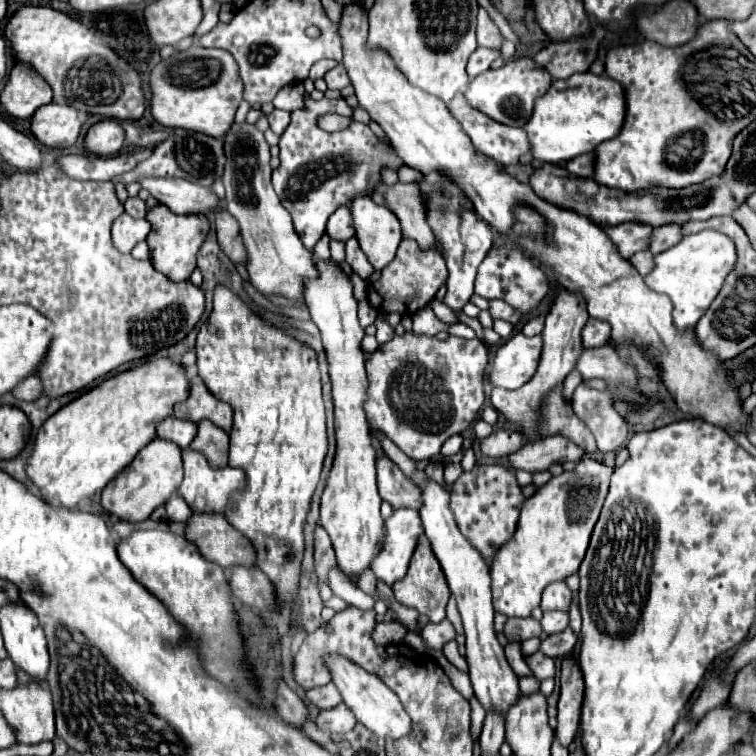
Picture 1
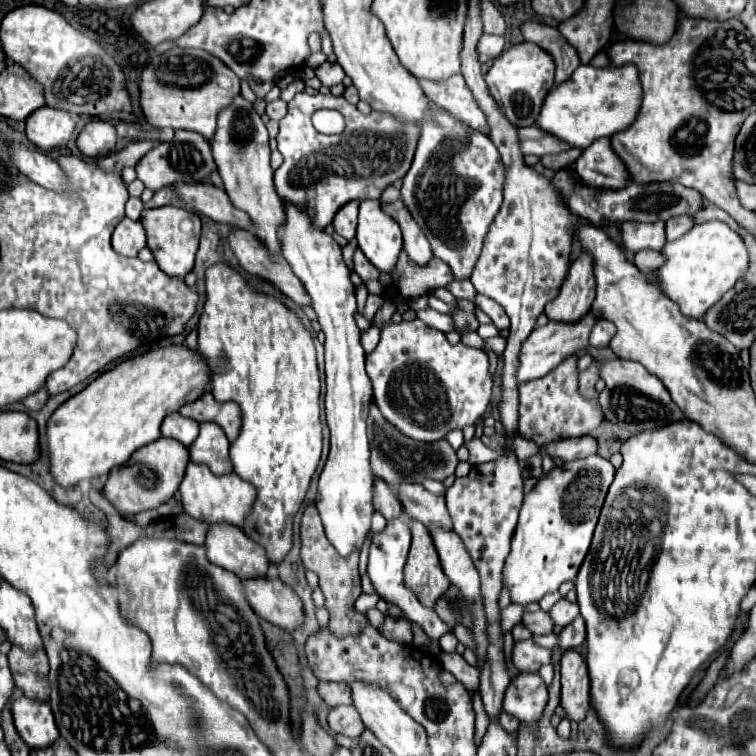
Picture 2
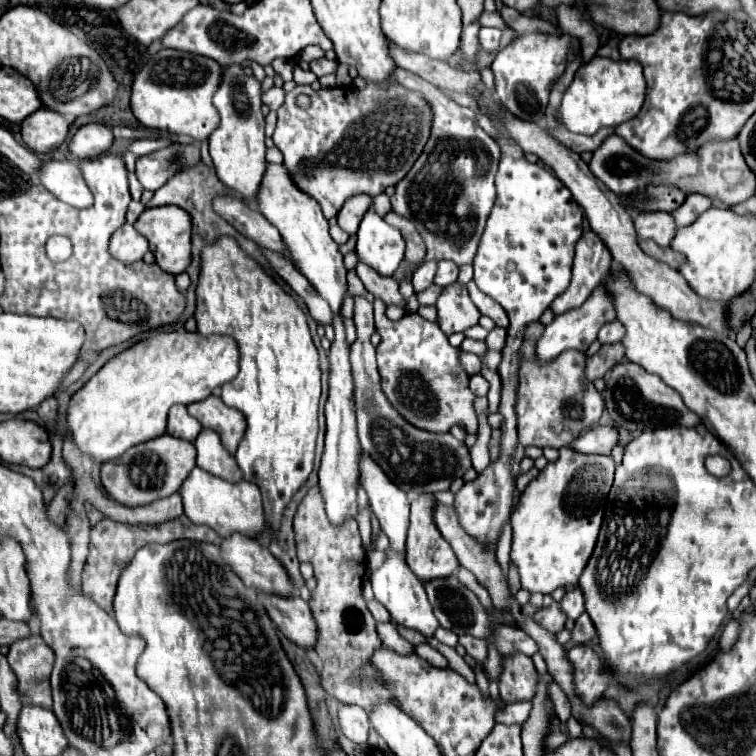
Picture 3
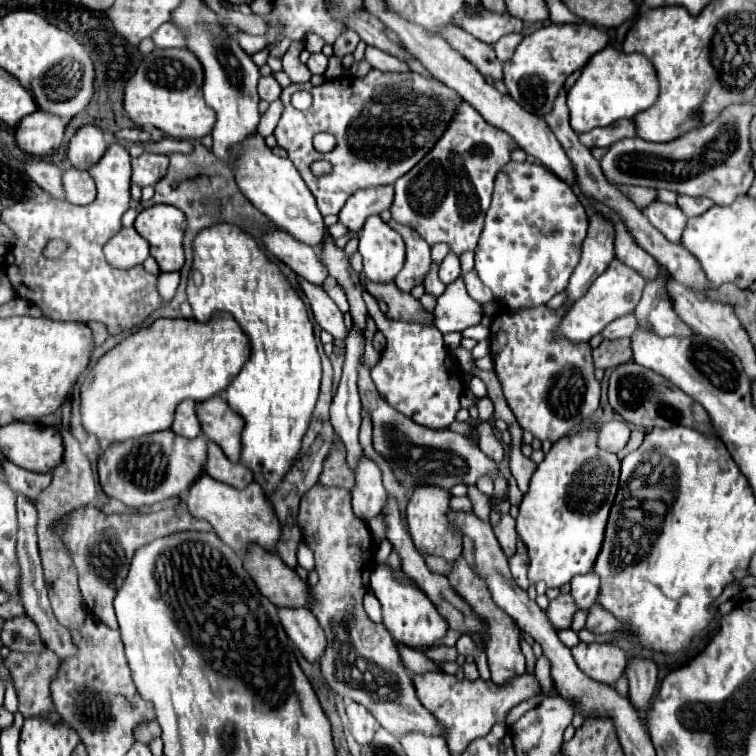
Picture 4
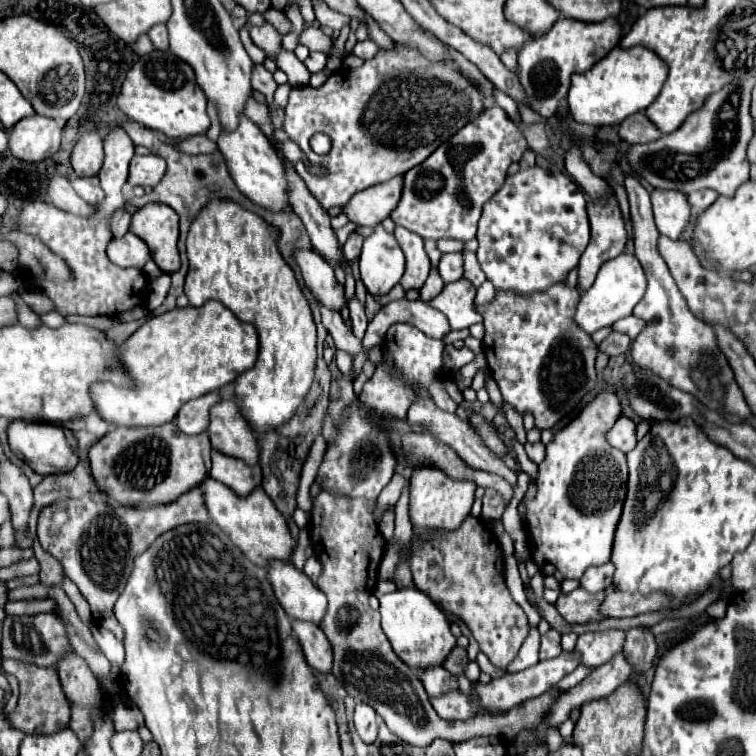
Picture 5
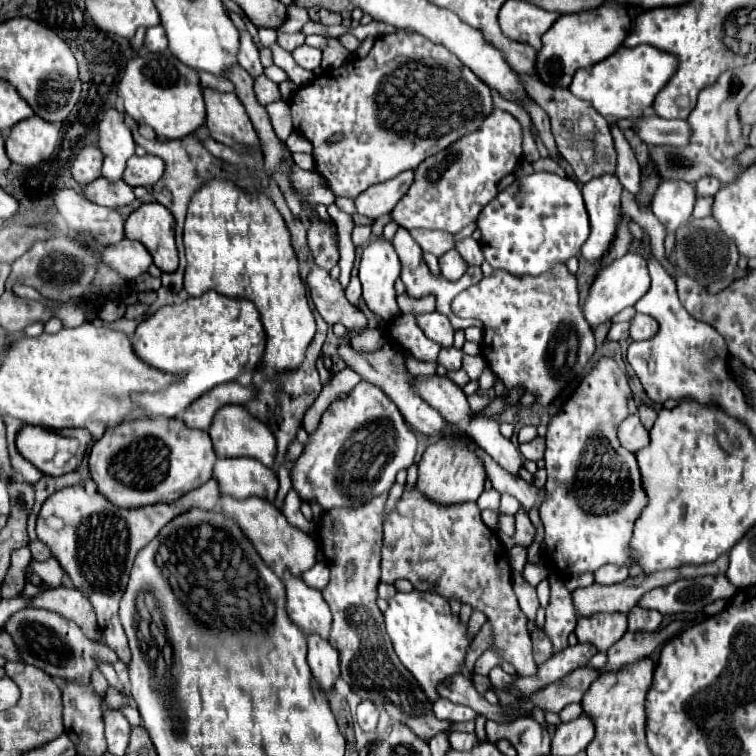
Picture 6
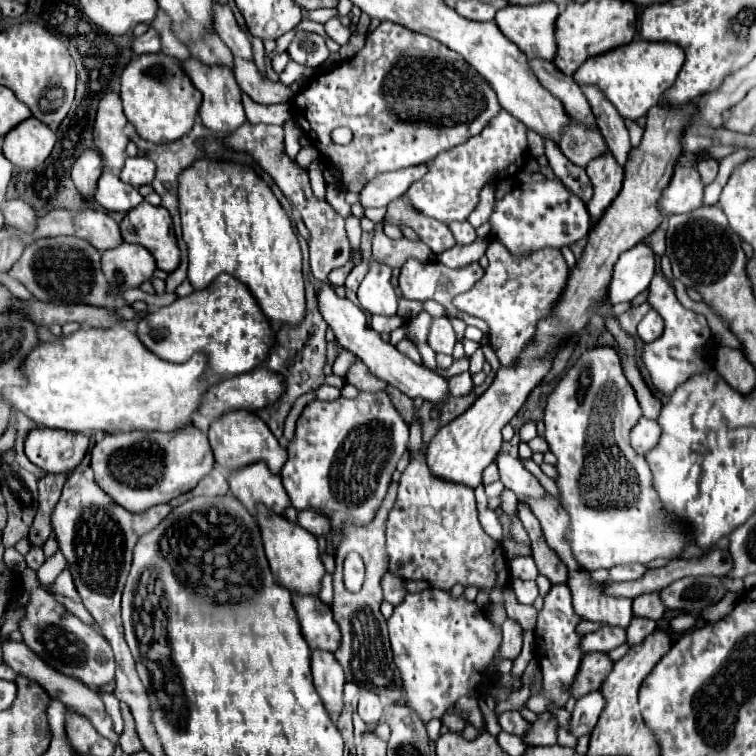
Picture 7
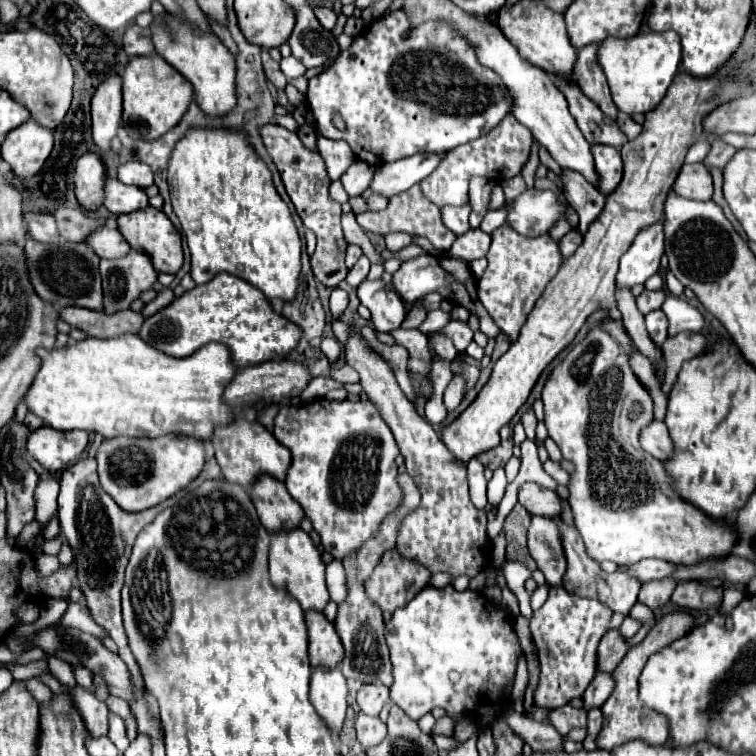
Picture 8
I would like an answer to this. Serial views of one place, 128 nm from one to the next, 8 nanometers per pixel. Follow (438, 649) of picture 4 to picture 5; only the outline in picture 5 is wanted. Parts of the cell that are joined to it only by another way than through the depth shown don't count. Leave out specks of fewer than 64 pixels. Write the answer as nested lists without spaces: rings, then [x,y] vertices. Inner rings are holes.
[[[456,646],[456,648],[452,650],[452,654],[448,656],[448,660],[444,662],[444,668],[446,668],[450,674],[454,674],[454,676],[462,676],[468,664],[470,664],[470,660],[468,660],[466,648]]]

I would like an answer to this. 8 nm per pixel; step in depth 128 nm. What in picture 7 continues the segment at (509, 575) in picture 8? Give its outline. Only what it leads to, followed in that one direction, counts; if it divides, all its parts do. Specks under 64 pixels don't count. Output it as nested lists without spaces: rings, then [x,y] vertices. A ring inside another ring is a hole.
[[[530,556],[514,558],[510,560],[510,578],[520,578],[520,580],[534,580],[538,576],[538,568]]]

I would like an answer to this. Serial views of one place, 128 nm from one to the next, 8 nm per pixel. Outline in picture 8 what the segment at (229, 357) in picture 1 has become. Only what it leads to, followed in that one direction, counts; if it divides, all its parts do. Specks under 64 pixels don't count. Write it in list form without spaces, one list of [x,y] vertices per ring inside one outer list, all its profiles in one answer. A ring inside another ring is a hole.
[[[198,128],[190,130],[174,146],[168,166],[168,186],[172,208],[182,224],[192,254],[190,274],[196,284],[210,282],[218,272],[234,274],[266,294],[268,300],[292,300],[296,298],[300,276],[300,236],[290,216],[288,206],[278,196],[272,172],[256,150],[238,134],[238,130],[226,128]]]

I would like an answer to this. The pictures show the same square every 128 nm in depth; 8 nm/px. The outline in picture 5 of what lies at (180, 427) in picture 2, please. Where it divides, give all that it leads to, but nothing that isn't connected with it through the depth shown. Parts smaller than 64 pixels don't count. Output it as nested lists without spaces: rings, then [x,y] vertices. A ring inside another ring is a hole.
[[[210,392],[210,394],[204,394],[202,398],[196,398],[196,400],[190,400],[186,402],[178,416],[176,416],[176,426],[186,432],[186,434],[198,434],[198,432],[204,432],[208,422],[210,422],[210,408],[214,404],[218,404],[222,400],[222,396],[218,392]]]

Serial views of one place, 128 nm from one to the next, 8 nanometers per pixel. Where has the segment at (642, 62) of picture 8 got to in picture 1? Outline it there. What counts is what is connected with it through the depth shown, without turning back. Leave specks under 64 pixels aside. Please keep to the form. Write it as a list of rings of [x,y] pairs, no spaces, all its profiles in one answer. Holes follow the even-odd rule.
[[[588,70],[564,80],[554,80],[548,94],[538,98],[534,114],[524,128],[532,144],[532,156],[540,162],[558,164],[594,150],[600,142],[618,136],[626,116],[624,108],[624,90],[608,76],[596,76]]]

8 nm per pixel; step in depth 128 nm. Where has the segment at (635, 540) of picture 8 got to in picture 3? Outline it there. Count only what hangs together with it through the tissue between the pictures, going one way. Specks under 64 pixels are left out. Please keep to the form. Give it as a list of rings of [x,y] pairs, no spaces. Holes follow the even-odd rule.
[[[568,446],[558,450],[560,456],[556,462],[548,462],[544,470],[538,472],[538,476],[526,486],[526,490],[520,496],[520,502],[510,518],[514,538],[512,538],[512,552],[510,558],[518,566],[522,588],[530,592],[542,592],[550,594],[552,590],[566,586],[566,584],[578,584],[578,578],[582,570],[588,564],[588,558],[594,550],[604,506],[608,500],[608,492],[612,488],[614,480],[614,460],[610,456],[590,456],[590,454],[578,454],[570,450]]]

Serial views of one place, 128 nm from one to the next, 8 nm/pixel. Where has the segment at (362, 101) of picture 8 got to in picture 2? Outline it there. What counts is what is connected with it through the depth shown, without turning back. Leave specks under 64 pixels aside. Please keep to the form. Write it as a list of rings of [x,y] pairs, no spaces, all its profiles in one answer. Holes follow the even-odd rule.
[[[298,92],[288,102],[288,112],[280,122],[280,132],[276,136],[278,150],[284,156],[282,166],[274,172],[276,192],[282,198],[294,202],[298,208],[306,210],[318,226],[326,228],[332,222],[334,214],[346,202],[366,200],[366,198],[378,200],[380,194],[386,190],[386,186],[390,186],[396,180],[402,180],[406,176],[406,172],[410,170],[418,138],[420,138],[420,126],[414,126],[414,122],[398,122],[398,118],[390,118],[390,114],[378,114],[376,110],[372,110],[366,116],[354,104],[350,104],[344,96],[332,96],[332,94],[320,94],[320,92],[318,94]],[[320,108],[332,108],[344,116],[346,128],[340,136],[326,136],[326,134],[320,134],[314,130],[310,118]]]

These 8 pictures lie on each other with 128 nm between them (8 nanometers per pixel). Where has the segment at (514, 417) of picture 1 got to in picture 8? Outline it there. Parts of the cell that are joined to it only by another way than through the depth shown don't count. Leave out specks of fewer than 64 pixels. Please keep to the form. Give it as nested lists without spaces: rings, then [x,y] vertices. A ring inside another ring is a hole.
[[[594,144],[592,156],[596,162],[596,172],[600,176],[598,190],[602,194],[610,194],[622,180],[622,158],[618,148],[606,144]]]

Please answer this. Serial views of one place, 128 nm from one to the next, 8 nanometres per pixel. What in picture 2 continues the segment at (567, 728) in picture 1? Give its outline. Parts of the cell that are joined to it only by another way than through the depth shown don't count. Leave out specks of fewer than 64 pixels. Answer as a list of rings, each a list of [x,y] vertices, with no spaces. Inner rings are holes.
[[[566,650],[562,654],[562,708],[570,720],[584,720],[590,710],[590,678],[588,666],[580,652]]]

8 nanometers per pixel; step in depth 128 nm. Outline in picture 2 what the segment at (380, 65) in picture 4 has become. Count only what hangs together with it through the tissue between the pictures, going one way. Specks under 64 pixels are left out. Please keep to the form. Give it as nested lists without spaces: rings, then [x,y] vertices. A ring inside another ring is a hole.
[[[434,106],[434,118],[422,126],[412,168],[402,180],[400,198],[432,244],[432,254],[452,268],[456,280],[470,278],[476,266],[488,226],[502,204],[502,184],[504,166],[492,140],[466,130]]]

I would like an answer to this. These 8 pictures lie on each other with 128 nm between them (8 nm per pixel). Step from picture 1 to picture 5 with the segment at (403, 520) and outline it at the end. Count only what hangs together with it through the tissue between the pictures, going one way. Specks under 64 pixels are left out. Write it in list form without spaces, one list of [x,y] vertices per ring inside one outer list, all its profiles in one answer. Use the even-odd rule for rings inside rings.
[[[414,586],[384,594],[380,598],[380,614],[384,634],[388,636],[394,652],[398,654],[398,658],[402,658],[402,662],[410,664],[412,668],[426,670],[442,666],[456,646],[456,636],[450,632],[450,622],[446,614]]]

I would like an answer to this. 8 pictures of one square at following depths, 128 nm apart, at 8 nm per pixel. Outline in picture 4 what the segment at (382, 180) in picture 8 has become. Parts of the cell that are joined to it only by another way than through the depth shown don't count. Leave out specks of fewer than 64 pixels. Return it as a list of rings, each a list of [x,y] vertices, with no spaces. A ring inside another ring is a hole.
[[[380,186],[380,188],[370,188],[370,190],[358,190],[354,192],[344,208],[340,210],[340,222],[352,230],[358,232],[362,230],[366,218],[370,214],[380,214],[384,210],[388,210],[392,206],[394,200],[394,187],[393,186]]]

